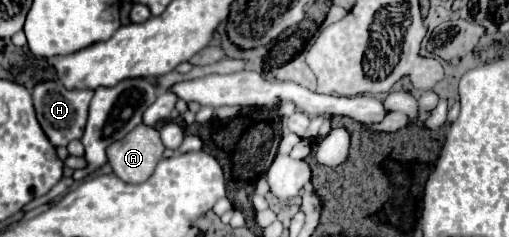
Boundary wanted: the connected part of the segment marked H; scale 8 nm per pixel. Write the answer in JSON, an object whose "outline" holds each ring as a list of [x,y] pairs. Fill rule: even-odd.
{"outline":[[[38,80],[32,88],[32,100],[34,100],[34,110],[38,116],[38,122],[42,126],[42,130],[46,132],[48,140],[54,146],[66,146],[70,140],[76,140],[82,136],[84,126],[86,126],[86,118],[88,118],[88,104],[94,96],[94,90],[90,88],[82,88],[82,90],[68,90],[62,88],[60,82],[56,80]]]}

